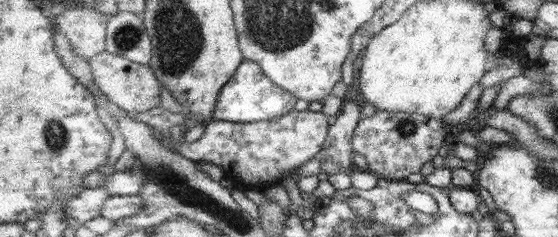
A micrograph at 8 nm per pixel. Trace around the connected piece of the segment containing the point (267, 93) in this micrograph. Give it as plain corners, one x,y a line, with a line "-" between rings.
247,58
239,66
231,80
223,87
215,107
215,121
249,123
282,117
295,110
297,99
293,93
275,84
272,78
265,74
258,62
253,62

